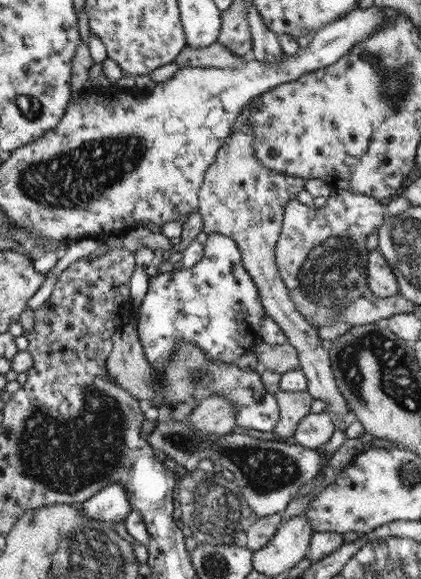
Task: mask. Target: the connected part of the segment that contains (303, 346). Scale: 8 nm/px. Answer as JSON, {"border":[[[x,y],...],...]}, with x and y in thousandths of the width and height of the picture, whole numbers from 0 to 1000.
{"border":[[[587,204],[582,214],[563,225],[551,221],[520,259],[515,276],[487,299],[470,363],[482,375],[482,401],[492,406],[530,404],[563,420],[577,461],[613,497],[627,539],[663,561],[682,582],[682,592],[708,608],[713,637],[729,655],[729,675],[748,689],[777,693],[784,708],[819,715],[834,708],[827,708],[824,693],[800,670],[781,606],[762,599],[753,566],[739,563],[701,532],[653,456],[653,430],[667,406],[677,356],[724,326],[727,313],[715,306],[682,304],[637,292],[608,271],[601,244],[599,214]]]}

